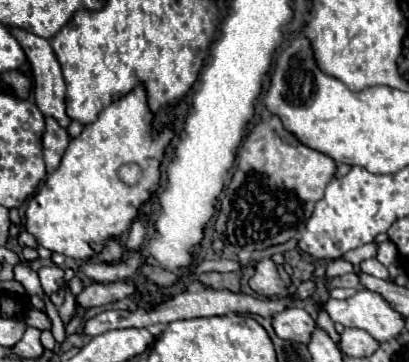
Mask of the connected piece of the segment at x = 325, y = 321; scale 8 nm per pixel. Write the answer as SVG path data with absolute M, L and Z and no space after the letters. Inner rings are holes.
M320 312L320 314L318 314L316 324L318 324L318 328L320 328L320 330L324 330L324 332L326 332L326 334L336 342L336 344L340 342L340 334L334 330L334 322L330 320L330 316L328 316L326 312Z

